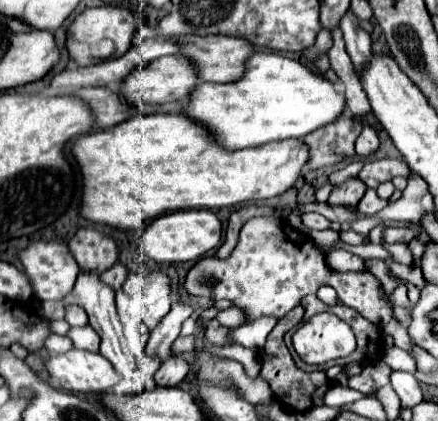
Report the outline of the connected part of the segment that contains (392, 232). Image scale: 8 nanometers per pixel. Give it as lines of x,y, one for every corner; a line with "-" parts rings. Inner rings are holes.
411,223
409,227
389,227
385,231
385,243
409,243
417,237
417,231
421,231
421,225

